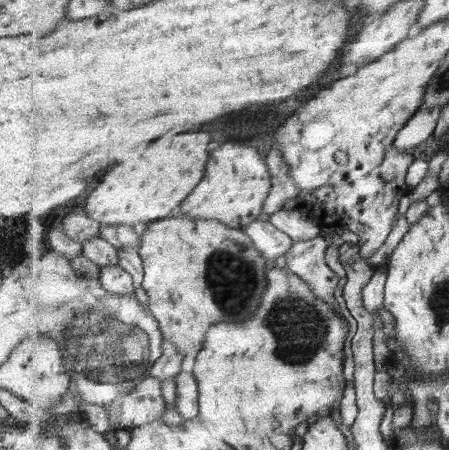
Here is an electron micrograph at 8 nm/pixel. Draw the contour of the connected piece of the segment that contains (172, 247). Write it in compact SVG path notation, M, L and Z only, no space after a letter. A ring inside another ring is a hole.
M173 216L149 224L147 232L141 236L139 251L145 271L142 287L150 299L148 308L157 318L164 340L174 344L184 357L199 354L208 337L207 330L213 330L213 326L251 318L265 296L267 259L259 256L251 240L247 252L239 256L229 254L227 248L237 246L231 246L231 240L225 242L223 238L229 238L233 229L219 220L189 220ZM237 294L241 296L241 304L233 300Z

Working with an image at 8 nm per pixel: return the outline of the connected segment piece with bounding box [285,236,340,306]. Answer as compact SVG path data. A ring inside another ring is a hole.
M319 236L294 242L285 256L287 266L311 285L317 298L333 306L336 303L333 296L340 277L325 262L327 246L327 242Z

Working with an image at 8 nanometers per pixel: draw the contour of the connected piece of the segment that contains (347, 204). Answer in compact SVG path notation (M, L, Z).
M395 142L385 151L381 166L371 170L367 176L355 182L325 184L315 188L313 194L317 199L323 198L322 220L331 228L340 227L357 235L362 256L367 259L384 246L399 216L399 202L403 196L411 195L413 187L407 184L409 167L416 161L415 156L406 150L395 148Z

